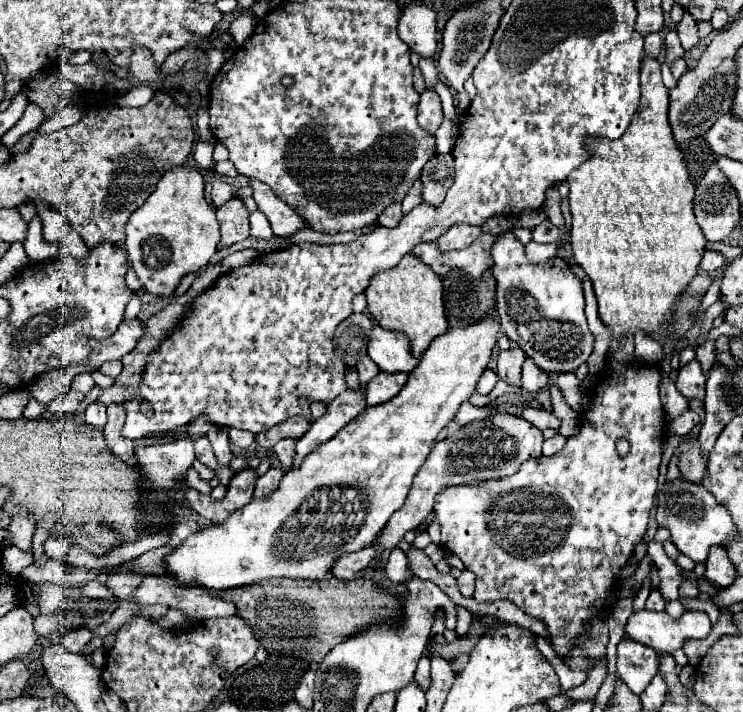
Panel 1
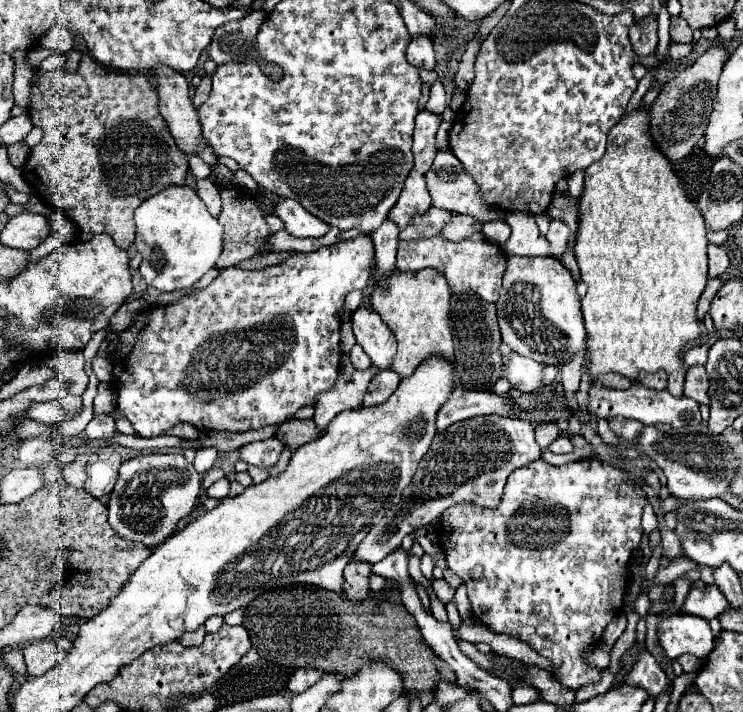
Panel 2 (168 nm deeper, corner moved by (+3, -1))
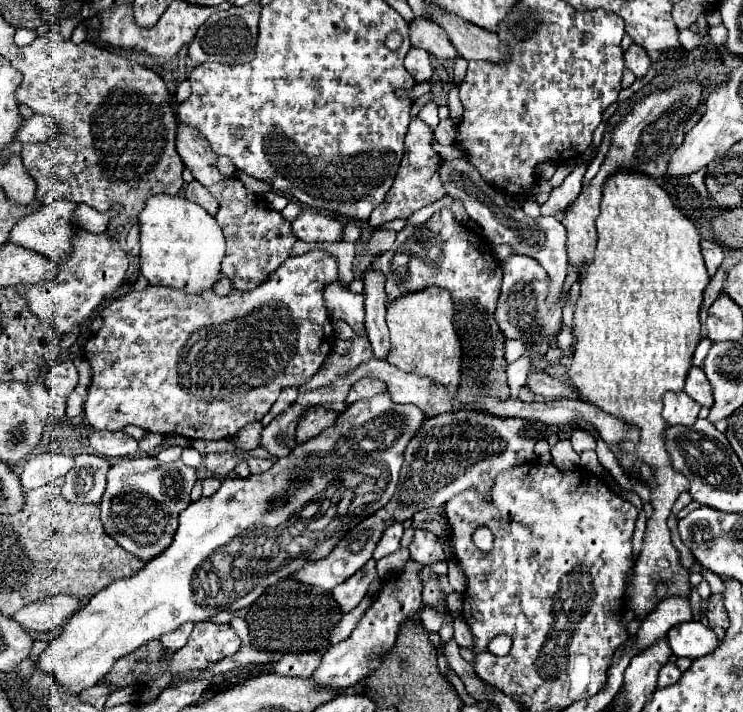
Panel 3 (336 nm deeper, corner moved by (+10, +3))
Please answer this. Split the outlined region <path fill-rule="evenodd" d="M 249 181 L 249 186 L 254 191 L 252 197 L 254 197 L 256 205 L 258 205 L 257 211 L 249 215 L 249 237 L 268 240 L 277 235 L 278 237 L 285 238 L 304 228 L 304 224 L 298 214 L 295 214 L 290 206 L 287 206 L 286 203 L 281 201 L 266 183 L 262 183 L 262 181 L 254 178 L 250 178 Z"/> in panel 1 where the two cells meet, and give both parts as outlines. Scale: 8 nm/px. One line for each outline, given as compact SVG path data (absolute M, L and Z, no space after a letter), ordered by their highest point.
M250 178L249 181L249 186L254 191L252 197L258 205L257 211L261 211L266 216L274 235L285 238L304 228L298 214L295 214L290 206L281 201L266 183L254 178Z
M254 211L249 215L249 237L254 239L272 239L275 235L271 230L270 222L261 211Z

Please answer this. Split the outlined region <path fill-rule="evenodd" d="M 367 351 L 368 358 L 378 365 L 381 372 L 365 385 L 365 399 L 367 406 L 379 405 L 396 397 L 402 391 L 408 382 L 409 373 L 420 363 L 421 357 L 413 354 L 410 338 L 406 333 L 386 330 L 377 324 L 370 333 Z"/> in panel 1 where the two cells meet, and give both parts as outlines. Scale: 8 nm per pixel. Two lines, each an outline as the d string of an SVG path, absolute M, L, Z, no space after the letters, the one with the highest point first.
M377 324L370 333L367 351L368 358L385 373L409 374L421 359L413 354L406 333L386 330Z
M381 371L365 385L367 406L379 405L392 399L402 391L408 382L408 373L385 373Z

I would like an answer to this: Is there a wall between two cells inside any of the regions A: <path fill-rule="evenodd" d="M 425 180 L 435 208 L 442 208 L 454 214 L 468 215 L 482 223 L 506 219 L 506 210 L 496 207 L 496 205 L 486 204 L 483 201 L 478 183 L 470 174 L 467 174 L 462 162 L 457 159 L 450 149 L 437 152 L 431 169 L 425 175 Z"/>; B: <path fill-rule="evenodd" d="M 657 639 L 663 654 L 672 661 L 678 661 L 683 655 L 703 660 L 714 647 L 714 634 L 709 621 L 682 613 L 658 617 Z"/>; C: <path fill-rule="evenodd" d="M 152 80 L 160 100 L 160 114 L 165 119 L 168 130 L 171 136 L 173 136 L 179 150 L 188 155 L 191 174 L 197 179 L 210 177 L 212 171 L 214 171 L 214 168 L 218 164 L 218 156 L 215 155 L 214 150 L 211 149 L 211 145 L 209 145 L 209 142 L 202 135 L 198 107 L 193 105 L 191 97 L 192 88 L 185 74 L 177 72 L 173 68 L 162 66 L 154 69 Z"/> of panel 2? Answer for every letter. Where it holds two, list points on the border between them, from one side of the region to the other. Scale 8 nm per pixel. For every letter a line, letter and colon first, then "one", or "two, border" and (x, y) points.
A: one
B: one
C: two, border (188, 155), (197, 155), (212, 170)

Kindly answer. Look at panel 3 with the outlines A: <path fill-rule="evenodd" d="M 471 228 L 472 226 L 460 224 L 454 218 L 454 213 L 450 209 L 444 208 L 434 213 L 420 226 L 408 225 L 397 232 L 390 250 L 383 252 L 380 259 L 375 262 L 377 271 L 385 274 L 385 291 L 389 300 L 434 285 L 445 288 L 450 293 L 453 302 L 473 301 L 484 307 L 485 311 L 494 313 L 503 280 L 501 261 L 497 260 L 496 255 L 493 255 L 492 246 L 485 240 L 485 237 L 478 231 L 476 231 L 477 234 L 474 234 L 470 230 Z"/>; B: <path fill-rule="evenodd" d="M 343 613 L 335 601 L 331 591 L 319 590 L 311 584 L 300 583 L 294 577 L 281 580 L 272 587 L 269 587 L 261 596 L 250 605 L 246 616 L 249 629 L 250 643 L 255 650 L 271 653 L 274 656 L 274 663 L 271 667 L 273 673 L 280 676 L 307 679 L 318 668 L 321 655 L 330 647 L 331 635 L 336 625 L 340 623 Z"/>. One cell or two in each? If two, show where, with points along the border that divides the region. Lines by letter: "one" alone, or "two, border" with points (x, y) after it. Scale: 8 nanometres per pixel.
A: one
B: two, border (320, 655), (317, 652), (286, 653), (274, 660)

